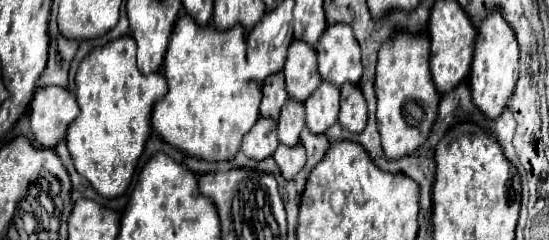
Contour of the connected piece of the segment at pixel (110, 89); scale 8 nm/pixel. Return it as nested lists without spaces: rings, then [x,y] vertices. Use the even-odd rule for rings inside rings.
[[[133,36],[111,40],[85,56],[75,76],[81,114],[71,122],[65,140],[75,170],[105,198],[117,198],[129,188],[151,132],[151,108],[167,94],[167,82],[159,72],[145,76],[137,70],[135,52]]]

